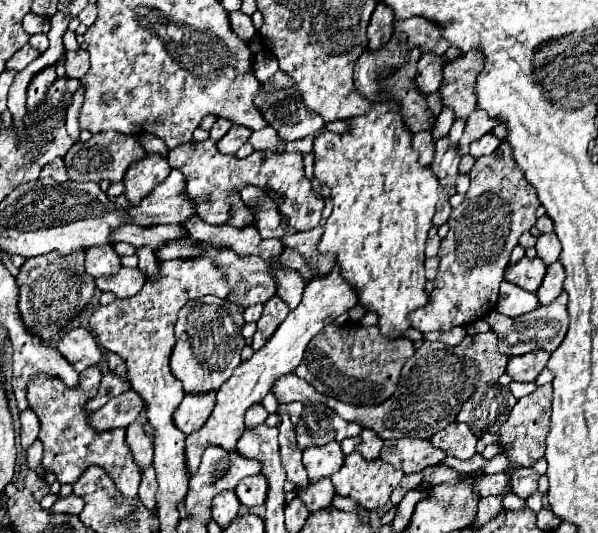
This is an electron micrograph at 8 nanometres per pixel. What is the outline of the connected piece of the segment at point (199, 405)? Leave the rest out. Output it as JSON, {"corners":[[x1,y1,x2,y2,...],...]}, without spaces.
{"corners":[[187,394,173,412,173,424,183,434,191,434,207,422,213,406,215,406,215,394,197,394,197,396]]}

